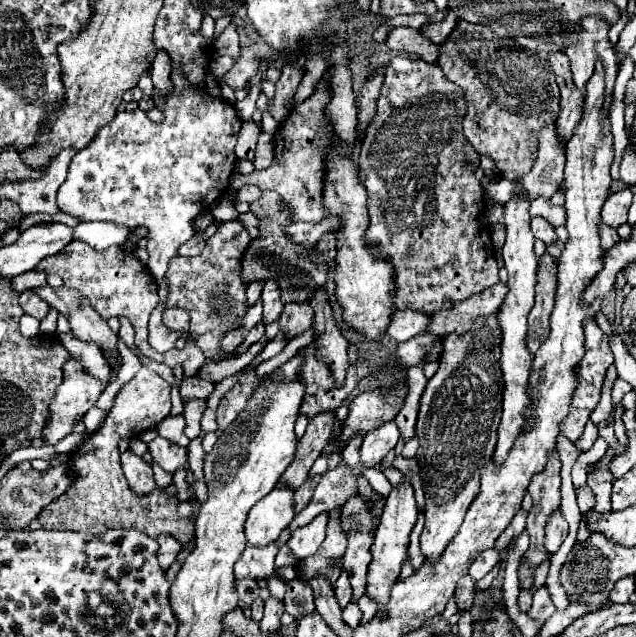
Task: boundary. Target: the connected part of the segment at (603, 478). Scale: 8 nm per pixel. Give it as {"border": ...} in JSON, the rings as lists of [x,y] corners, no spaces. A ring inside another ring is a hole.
{"border":[[[607,452],[605,458],[599,460],[599,466],[593,474],[589,474],[587,478],[587,486],[593,490],[595,494],[595,512],[597,514],[605,514],[611,510],[611,472],[609,472],[609,460],[611,460],[613,452]]]}

